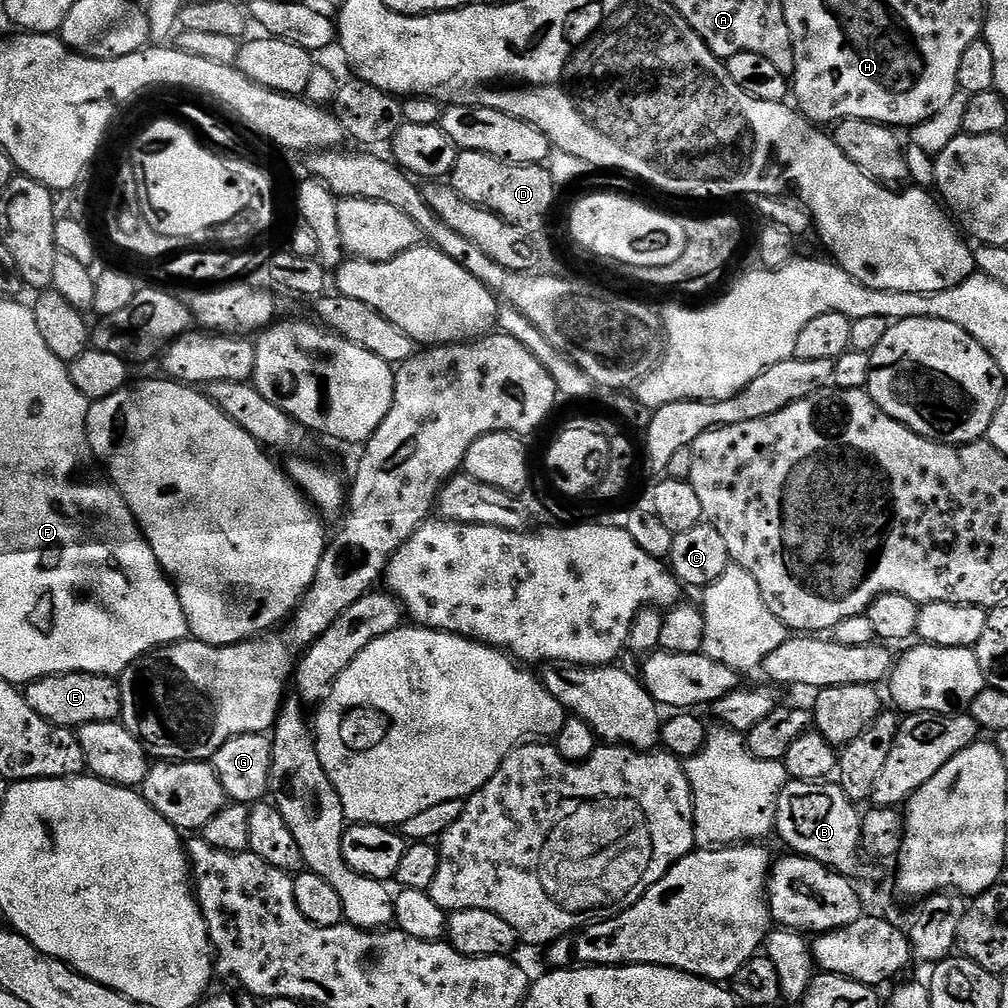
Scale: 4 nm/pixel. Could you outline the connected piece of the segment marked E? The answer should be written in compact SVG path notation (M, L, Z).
M67 672L33 680L23 689L23 693L26 702L30 702L30 710L34 710L34 714L42 714L46 722L63 728L78 730L90 722L111 724L120 720L122 694L119 683L110 676L99 676L89 672Z

